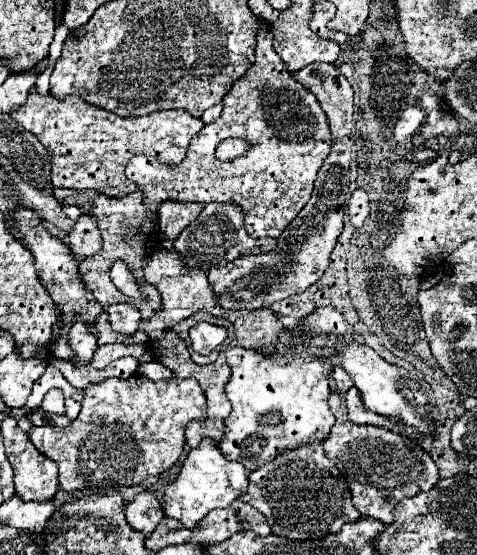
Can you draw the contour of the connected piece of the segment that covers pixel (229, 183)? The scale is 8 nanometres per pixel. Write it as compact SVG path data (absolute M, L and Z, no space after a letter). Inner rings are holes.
M257 18L255 62L235 80L223 98L221 118L207 124L191 138L189 152L179 166L167 166L151 156L133 156L127 178L145 192L147 208L157 210L167 198L183 202L235 202L245 210L245 228L253 238L277 238L309 200L313 182L323 160L331 152L331 130L315 94L293 78L279 54L273 50L271 24ZM225 138L247 138L253 146L247 156L219 164L215 148Z

